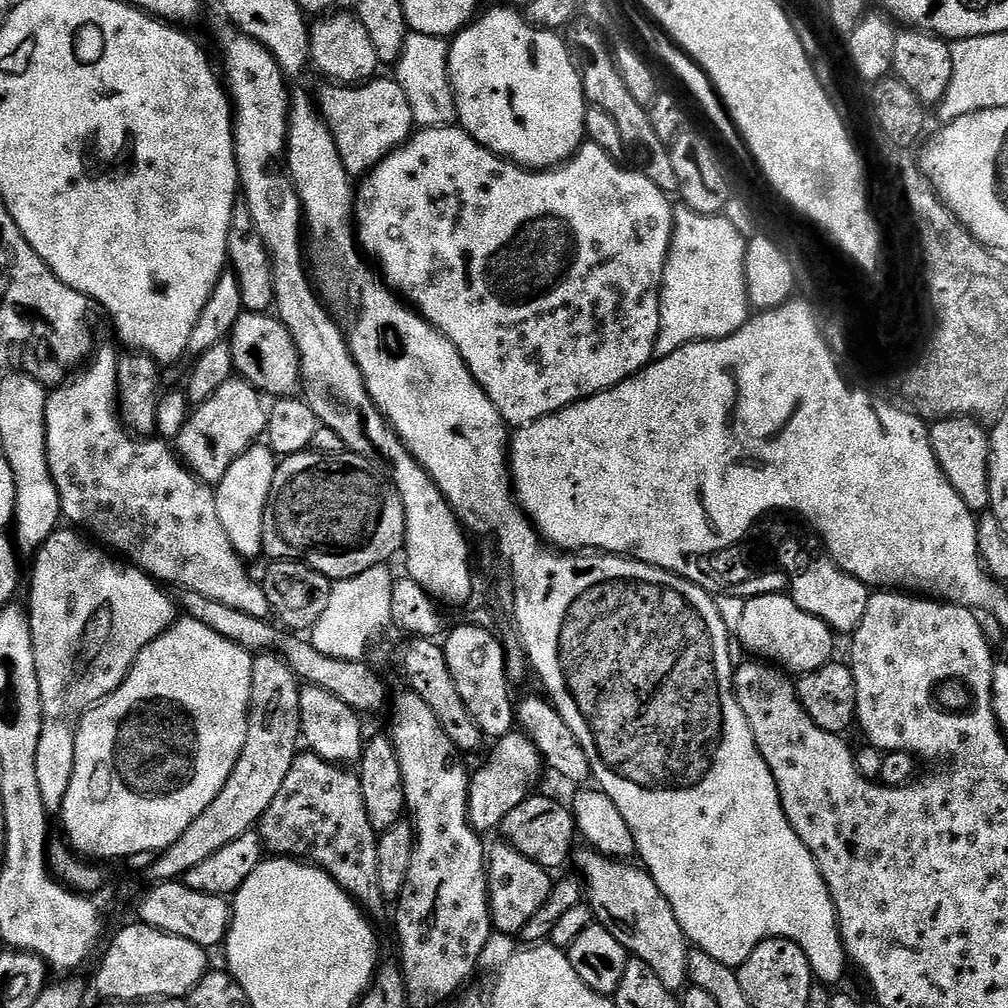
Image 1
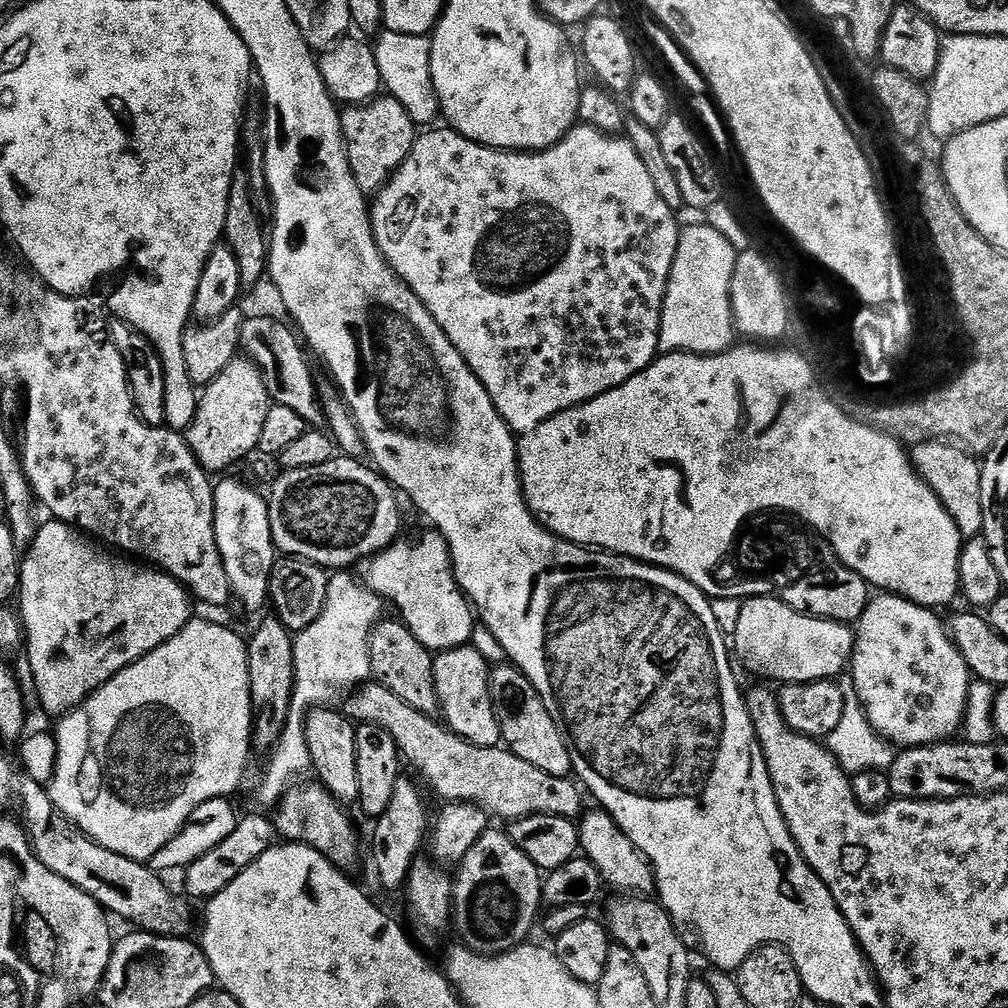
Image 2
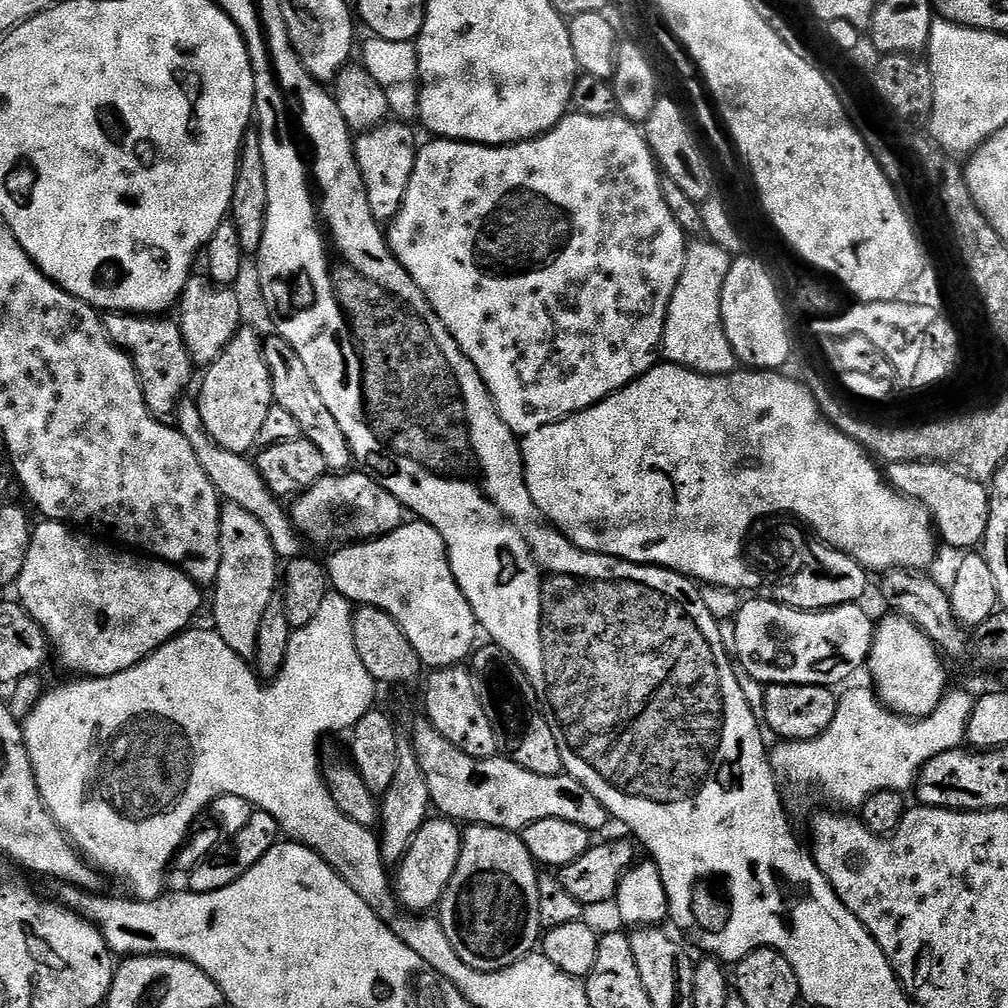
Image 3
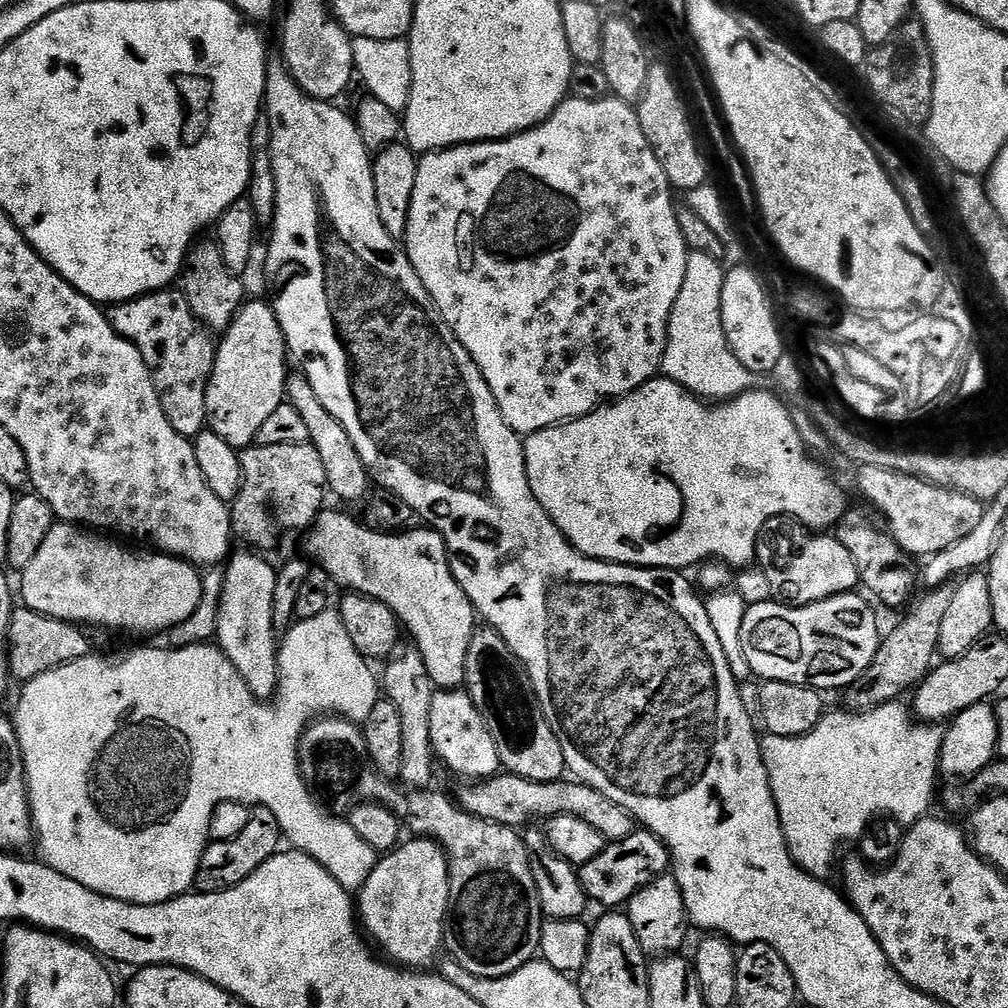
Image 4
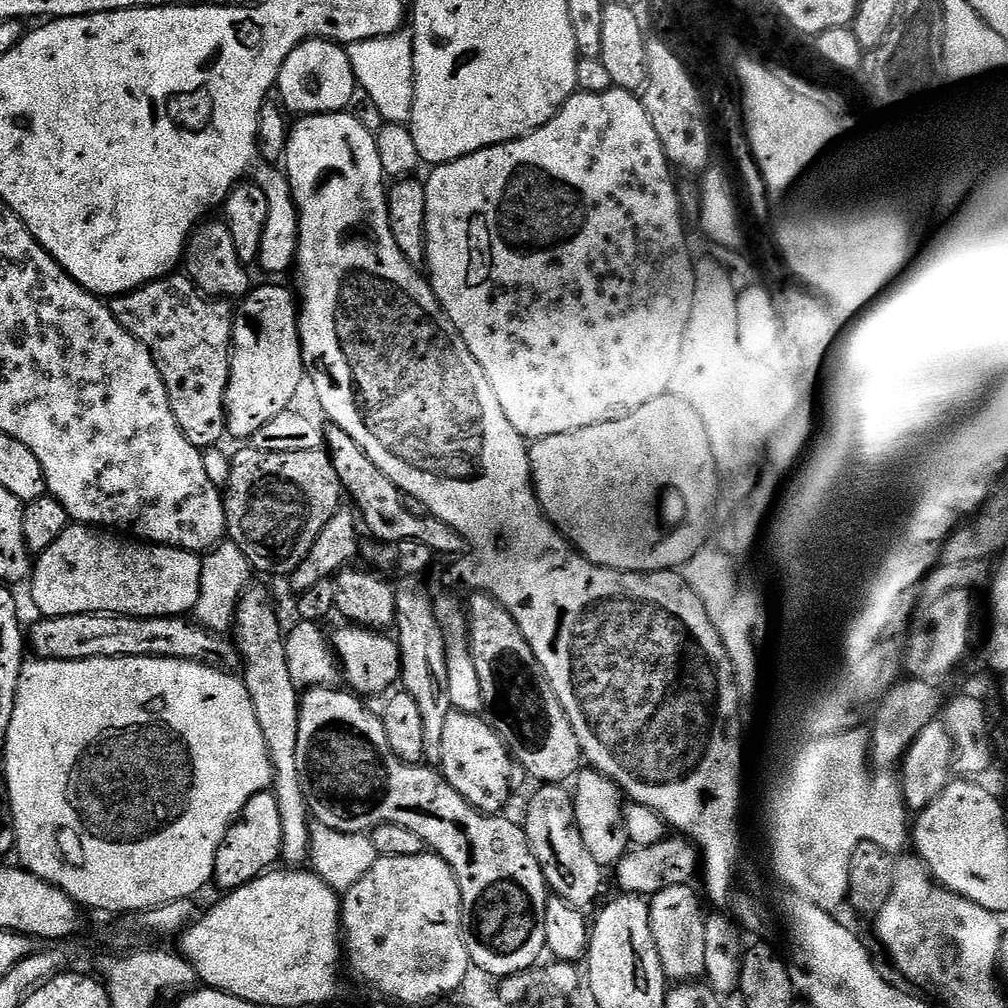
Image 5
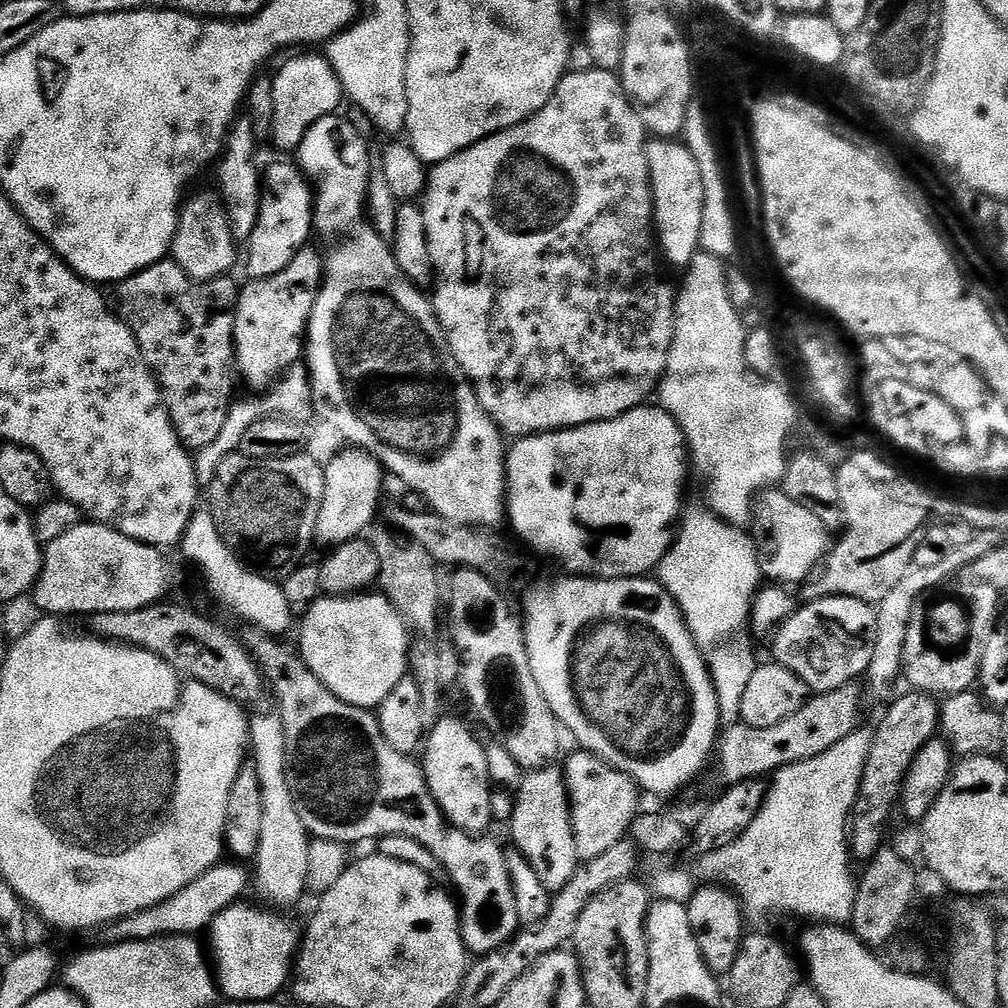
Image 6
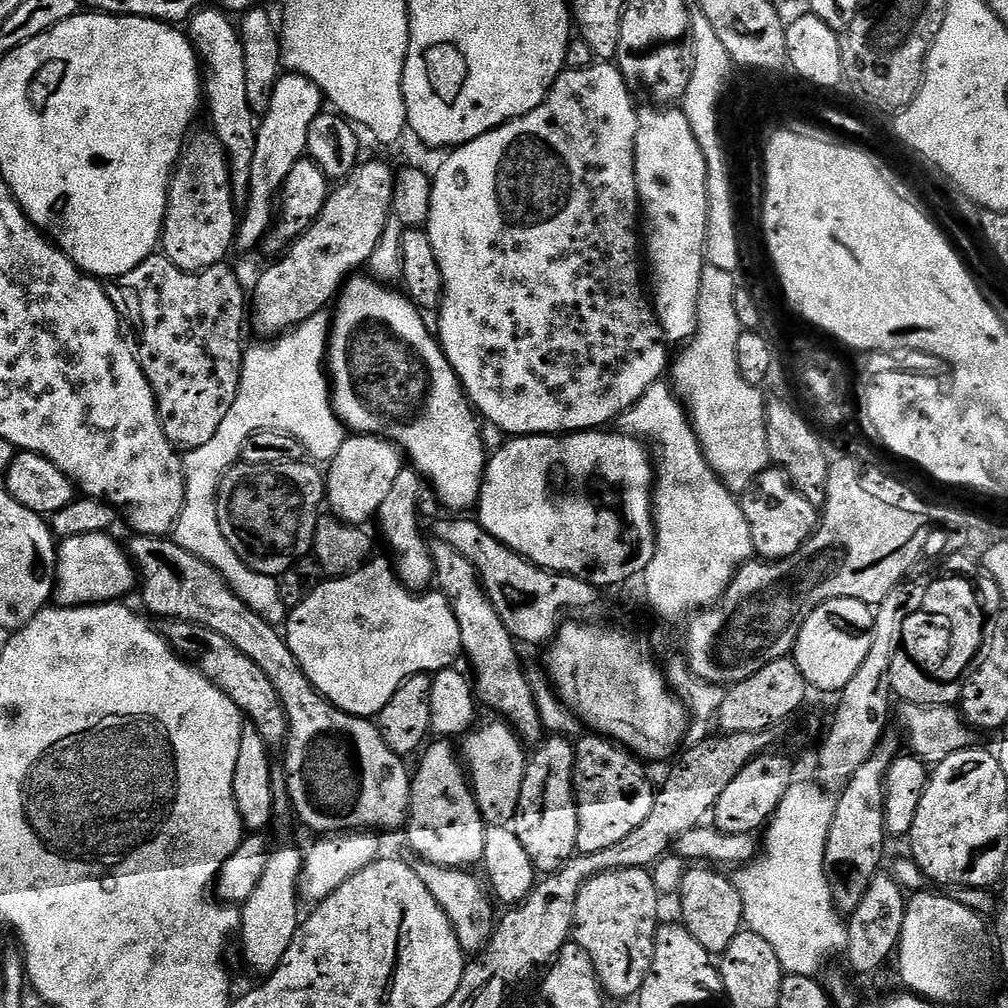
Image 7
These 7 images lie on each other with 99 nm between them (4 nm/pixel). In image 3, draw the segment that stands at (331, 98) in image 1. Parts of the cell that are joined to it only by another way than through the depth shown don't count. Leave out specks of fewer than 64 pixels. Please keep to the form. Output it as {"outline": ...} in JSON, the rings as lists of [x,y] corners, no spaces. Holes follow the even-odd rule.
{"outline":[[[392,118],[371,132],[361,132],[355,137],[358,170],[362,174],[370,210],[378,221],[390,222],[398,214],[402,198],[406,198],[406,186],[410,186],[410,174],[414,174],[414,162],[418,151],[412,127],[411,123]]]}

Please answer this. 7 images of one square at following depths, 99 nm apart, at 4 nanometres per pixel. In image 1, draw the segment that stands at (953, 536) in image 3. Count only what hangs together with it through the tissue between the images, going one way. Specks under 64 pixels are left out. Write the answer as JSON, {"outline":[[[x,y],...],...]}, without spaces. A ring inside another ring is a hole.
{"outline":[[[950,416],[931,425],[930,442],[950,486],[958,490],[962,502],[974,514],[980,514],[990,505],[990,474],[988,473],[989,433],[979,419]]]}

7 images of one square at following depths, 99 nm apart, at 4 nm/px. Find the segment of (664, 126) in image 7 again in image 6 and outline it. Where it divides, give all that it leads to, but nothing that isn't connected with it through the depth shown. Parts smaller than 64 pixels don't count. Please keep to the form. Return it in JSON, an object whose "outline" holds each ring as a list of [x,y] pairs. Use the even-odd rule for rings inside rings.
{"outline":[[[656,138],[648,144],[648,165],[652,183],[652,219],[656,229],[659,251],[663,259],[672,264],[686,266],[701,251],[699,235],[702,234],[702,214],[704,213],[704,183],[698,170],[698,162],[687,144],[672,138]]]}

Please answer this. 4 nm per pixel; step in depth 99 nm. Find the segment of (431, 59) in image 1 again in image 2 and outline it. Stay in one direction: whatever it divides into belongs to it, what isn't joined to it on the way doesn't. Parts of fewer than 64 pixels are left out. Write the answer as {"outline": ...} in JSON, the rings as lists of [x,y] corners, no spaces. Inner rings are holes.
{"outline":[[[387,30],[381,31],[374,40],[383,91],[398,102],[402,102],[402,106],[406,106],[406,114],[410,114],[410,118],[418,126],[435,125],[437,123],[435,120],[440,116],[440,103],[434,90],[434,78],[430,74],[431,45],[428,36],[398,34]]]}

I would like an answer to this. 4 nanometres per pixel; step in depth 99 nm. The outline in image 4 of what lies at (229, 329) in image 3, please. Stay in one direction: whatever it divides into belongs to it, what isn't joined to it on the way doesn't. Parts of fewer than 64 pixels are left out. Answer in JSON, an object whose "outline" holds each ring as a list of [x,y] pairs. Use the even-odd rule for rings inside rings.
{"outline":[[[193,243],[184,258],[182,291],[186,302],[190,302],[190,310],[194,310],[194,314],[202,321],[204,327],[213,334],[222,334],[231,326],[232,319],[236,317],[240,307],[246,303],[244,284],[240,281],[243,279],[232,272],[230,266],[226,266],[226,258],[222,258],[219,244],[200,243]]]}

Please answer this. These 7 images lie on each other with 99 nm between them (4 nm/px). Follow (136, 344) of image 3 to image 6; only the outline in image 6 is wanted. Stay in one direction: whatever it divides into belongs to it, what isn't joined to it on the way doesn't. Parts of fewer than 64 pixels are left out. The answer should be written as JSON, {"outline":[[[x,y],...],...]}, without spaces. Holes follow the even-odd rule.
{"outline":[[[171,258],[159,260],[154,266],[119,281],[115,289],[116,300],[120,303],[119,315],[134,334],[142,358],[160,385],[160,393],[164,395],[164,404],[168,407],[168,417],[180,443],[189,450],[210,446],[210,442],[218,438],[234,403],[232,391],[236,388],[236,380],[238,384],[234,326],[240,289],[241,285],[235,284],[232,278],[203,282],[191,280]]]}

